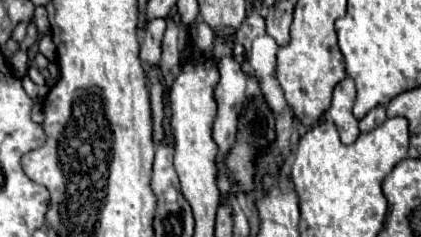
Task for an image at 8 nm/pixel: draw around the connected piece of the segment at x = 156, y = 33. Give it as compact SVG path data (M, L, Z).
M151 19L141 41L141 61L147 65L159 65L161 57L161 39L165 33L165 19Z

